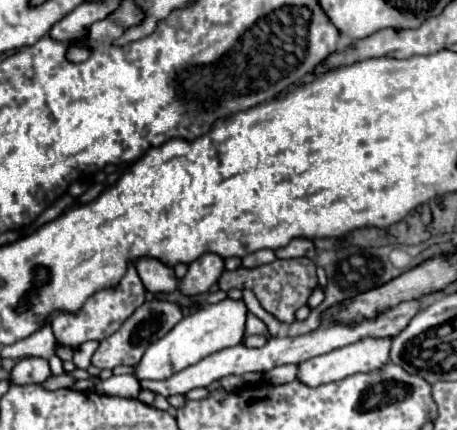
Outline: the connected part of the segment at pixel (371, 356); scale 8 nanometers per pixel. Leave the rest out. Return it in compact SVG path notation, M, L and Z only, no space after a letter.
M362 338L354 344L348 344L344 348L336 348L328 354L322 354L322 356L316 356L316 358L310 358L308 362L300 364L298 368L298 378L308 384L308 386L320 386L320 384L326 384L326 382L334 382L334 380L342 380L350 374L356 374L356 372L374 372L374 370L380 370L386 362L388 362L388 350L390 350L390 338Z

